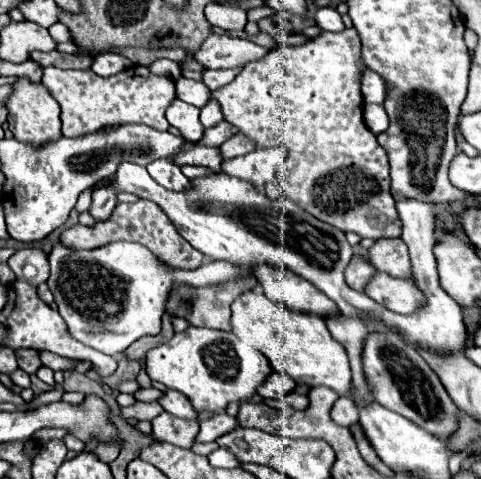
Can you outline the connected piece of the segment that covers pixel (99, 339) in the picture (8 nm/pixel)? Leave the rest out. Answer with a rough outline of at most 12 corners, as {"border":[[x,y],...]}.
{"border":[[111,242],[49,254],[53,292],[79,342],[117,356],[161,330],[177,286],[255,274],[213,260],[163,264]]}

